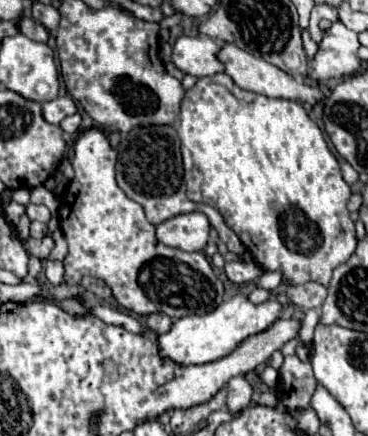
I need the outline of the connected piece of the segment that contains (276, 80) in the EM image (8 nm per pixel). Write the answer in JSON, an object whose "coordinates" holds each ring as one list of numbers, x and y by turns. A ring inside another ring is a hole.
{"coordinates":[[221,43,221,49,217,53,217,59,225,65,225,73,235,81,235,85,239,85,241,89,247,91,255,91,267,97,283,97,283,99,297,99,297,101,307,101,307,103,317,103,321,99,319,89,305,85,303,81,297,81,293,77,289,77,285,71,277,69,275,65,263,61,261,57,255,57,243,49,239,49,233,43]]}

